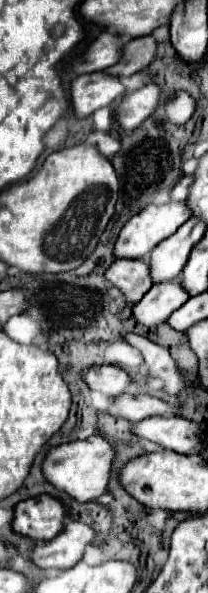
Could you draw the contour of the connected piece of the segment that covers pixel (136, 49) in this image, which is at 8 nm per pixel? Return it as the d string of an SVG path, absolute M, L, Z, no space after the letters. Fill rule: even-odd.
M141 36L141 38L133 38L127 42L127 46L123 48L123 58L107 68L105 72L107 74L113 74L113 76L131 76L135 72L141 72L145 70L153 58L155 58L155 50L157 50L157 40L155 36Z

